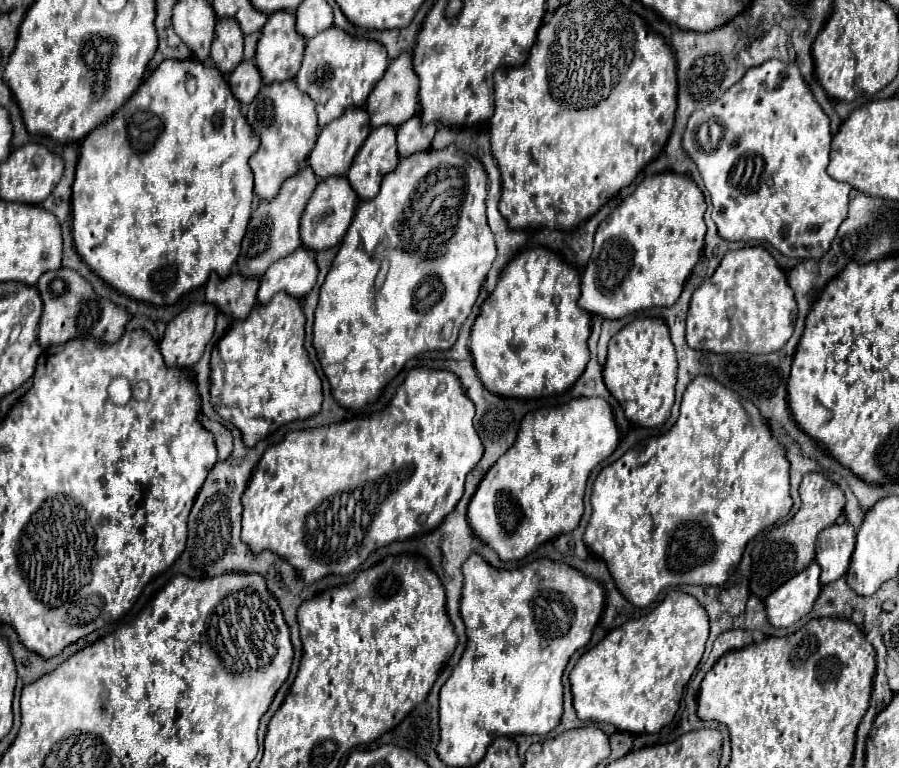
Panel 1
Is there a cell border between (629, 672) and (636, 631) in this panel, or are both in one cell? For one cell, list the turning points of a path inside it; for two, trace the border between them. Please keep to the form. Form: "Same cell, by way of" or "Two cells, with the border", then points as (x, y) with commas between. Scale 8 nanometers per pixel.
Same cell, by way of (626, 647)

